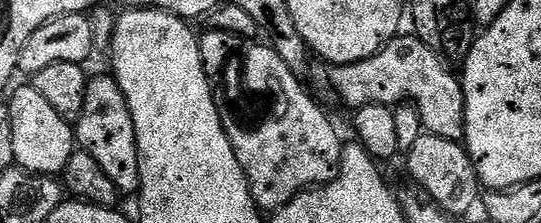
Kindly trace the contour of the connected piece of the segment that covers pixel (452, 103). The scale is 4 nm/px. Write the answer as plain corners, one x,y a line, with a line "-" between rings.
414,34
396,36
380,52
373,54
367,60
362,60
356,64
340,64
330,69
331,84
335,87
336,94
351,107
351,110
358,110
366,104
398,106
404,102
410,102
419,109
423,119
423,127
430,135
462,141
467,125
463,85
460,77
456,73
454,76
450,70
452,71
443,57
438,56
433,50
429,50
425,46
425,42
421,42

